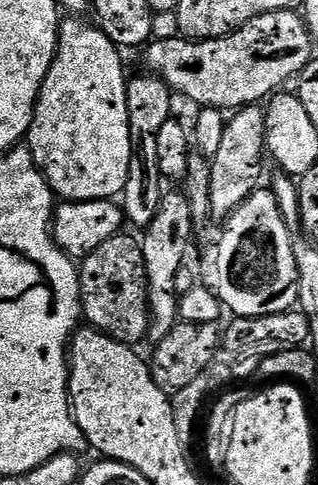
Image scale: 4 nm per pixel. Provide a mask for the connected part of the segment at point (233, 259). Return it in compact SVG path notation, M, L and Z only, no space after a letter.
M257 190L227 217L220 249L216 252L214 291L233 317L278 314L297 307L300 275L294 258L293 229L286 226L276 196L270 190Z

